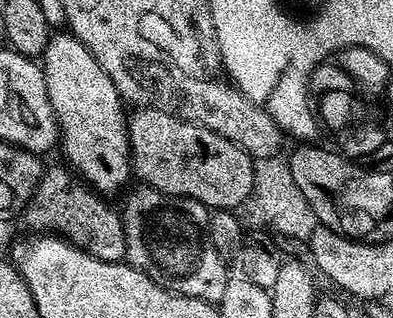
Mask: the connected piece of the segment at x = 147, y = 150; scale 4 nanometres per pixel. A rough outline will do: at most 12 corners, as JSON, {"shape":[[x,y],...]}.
{"shape":[[162,108],[130,115],[140,183],[234,211],[254,161]]}

